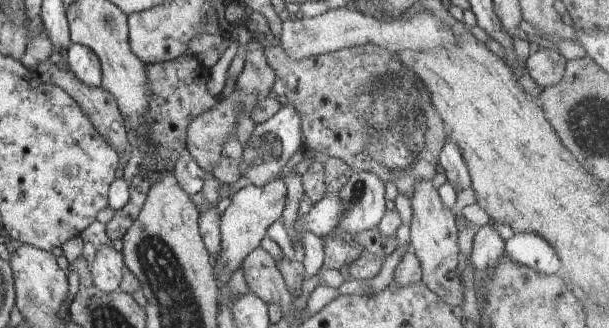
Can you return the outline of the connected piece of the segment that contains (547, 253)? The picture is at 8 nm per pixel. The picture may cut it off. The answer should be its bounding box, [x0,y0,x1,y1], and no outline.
[505,233,563,276]

